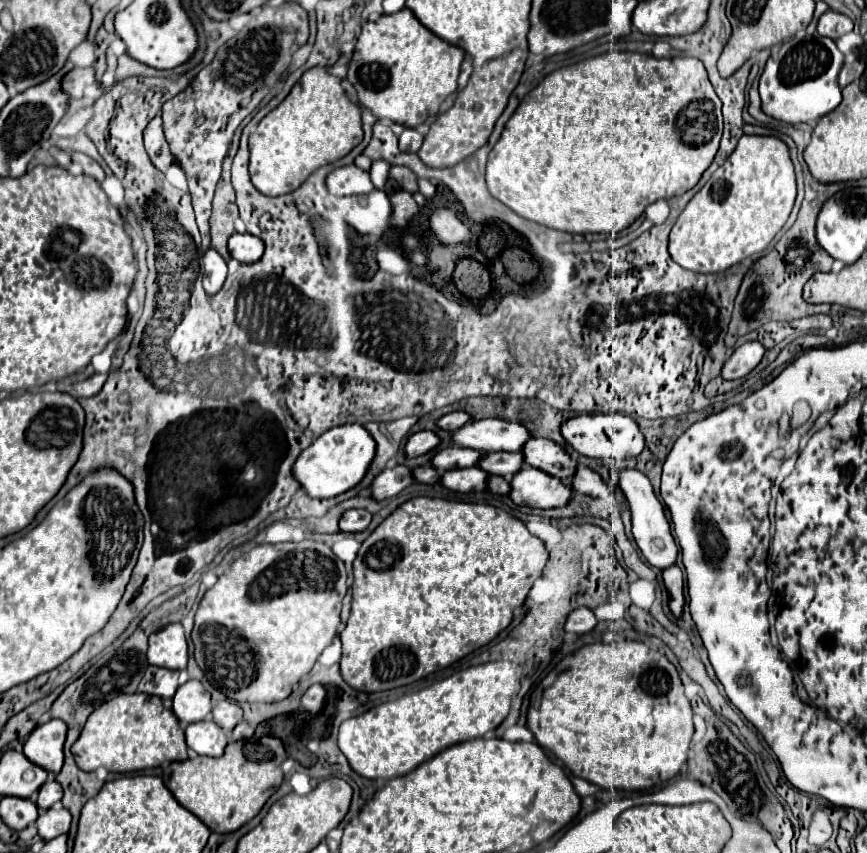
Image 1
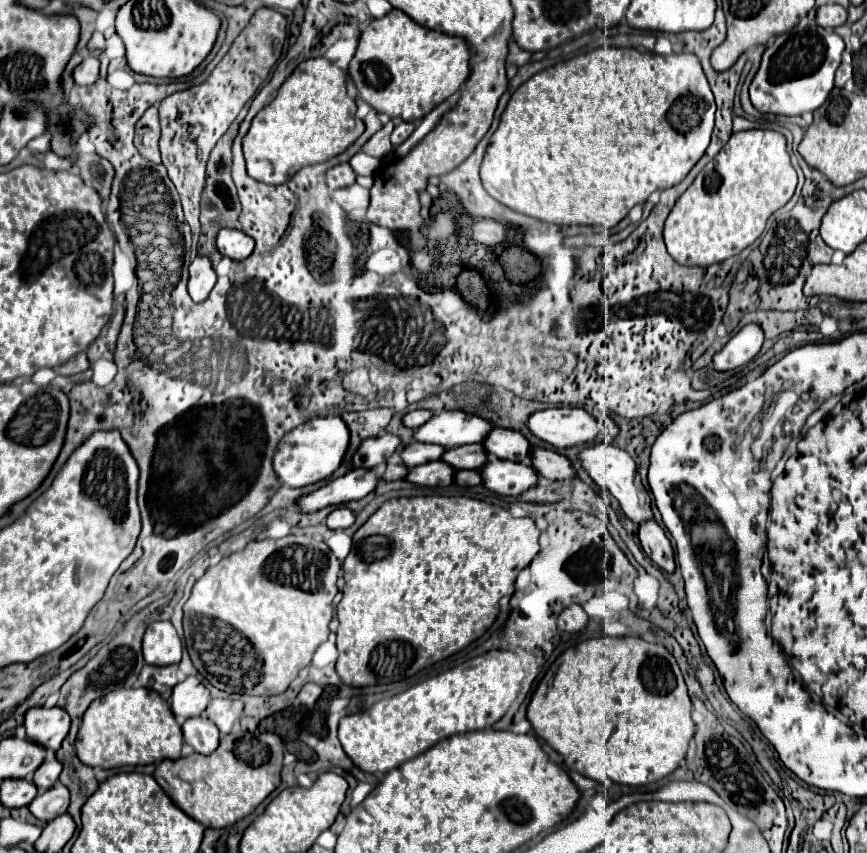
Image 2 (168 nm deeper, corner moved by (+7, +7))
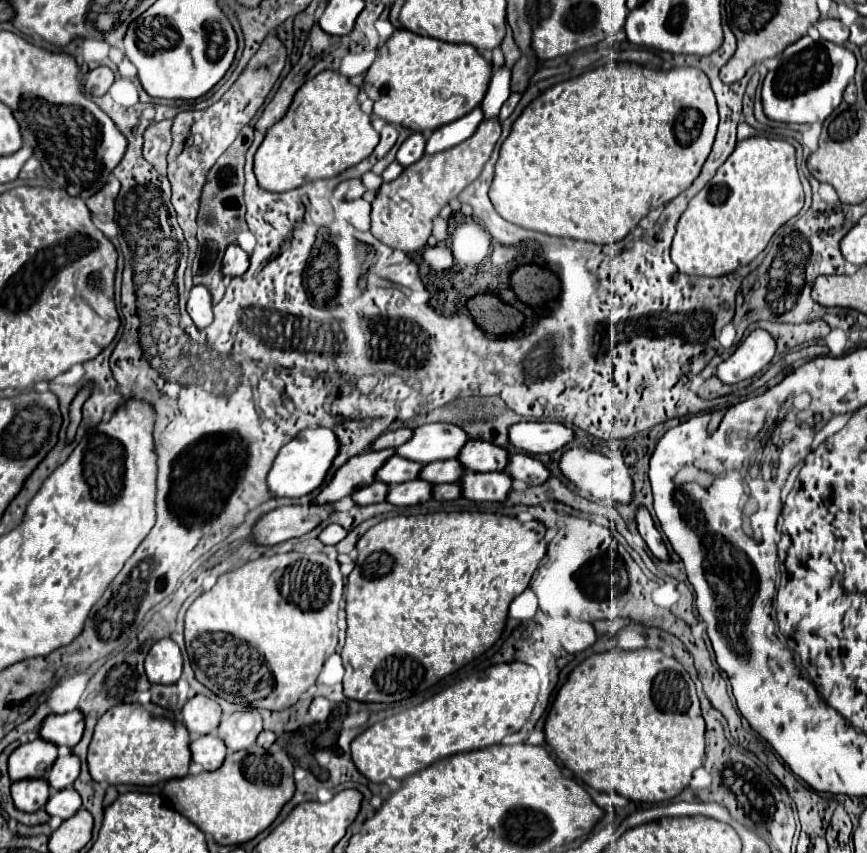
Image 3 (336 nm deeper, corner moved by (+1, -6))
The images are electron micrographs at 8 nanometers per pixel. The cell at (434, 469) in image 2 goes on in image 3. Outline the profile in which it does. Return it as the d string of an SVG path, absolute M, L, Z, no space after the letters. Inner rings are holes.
M419 479L405 481L399 485L391 485L385 501L393 503L393 505L405 505L405 507L419 505L419 503L425 503L431 499L431 489L433 489L433 485L429 485L427 481L419 481Z

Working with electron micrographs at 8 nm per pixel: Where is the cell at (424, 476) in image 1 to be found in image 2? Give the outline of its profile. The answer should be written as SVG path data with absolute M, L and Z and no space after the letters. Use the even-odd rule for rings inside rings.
M393 458L393 460L387 462L387 470L385 470L385 474L381 476L381 480L401 480L401 478L405 478L407 474L409 474L409 468L407 468L405 464L401 464L397 458Z

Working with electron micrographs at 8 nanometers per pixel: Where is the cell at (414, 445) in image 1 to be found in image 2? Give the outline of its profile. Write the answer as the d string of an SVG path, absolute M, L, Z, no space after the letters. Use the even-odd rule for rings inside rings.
M385 434L381 438L369 438L365 440L357 454L353 456L353 468L375 468L385 464L401 446L399 436Z

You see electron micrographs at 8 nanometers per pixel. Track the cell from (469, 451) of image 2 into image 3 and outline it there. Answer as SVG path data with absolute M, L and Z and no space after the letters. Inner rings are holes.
M447 459L447 461L433 461L431 465L423 465L419 479L437 485L437 483L457 483L461 475L463 475L461 463L457 459Z

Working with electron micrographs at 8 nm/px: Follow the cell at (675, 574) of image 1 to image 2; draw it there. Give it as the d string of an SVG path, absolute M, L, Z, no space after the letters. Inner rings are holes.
M649 520L639 526L637 536L641 540L643 552L657 564L657 568L661 568L665 574L673 574L675 572L673 548L671 548L669 538L665 536L663 528L657 522Z

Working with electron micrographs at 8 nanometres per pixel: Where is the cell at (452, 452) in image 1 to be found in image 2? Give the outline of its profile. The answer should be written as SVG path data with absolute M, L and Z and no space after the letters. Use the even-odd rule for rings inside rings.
M411 442L403 452L401 452L401 462L409 468L415 468L417 464L441 460L441 452L445 452L437 444L421 444L421 442Z

